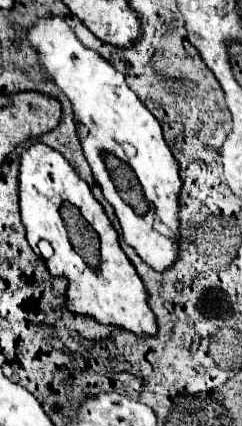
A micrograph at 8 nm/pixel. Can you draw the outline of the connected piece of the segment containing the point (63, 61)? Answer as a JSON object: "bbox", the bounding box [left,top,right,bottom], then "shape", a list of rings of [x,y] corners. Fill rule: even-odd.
{"bbox":[28,18,182,272],"shape":[[[62,18],[38,20],[38,24],[28,32],[28,38],[40,56],[44,74],[56,82],[56,86],[70,98],[74,106],[74,122],[84,148],[84,156],[104,192],[104,198],[112,204],[120,220],[124,242],[134,248],[134,252],[156,272],[172,268],[178,260],[178,246],[162,234],[162,226],[178,234],[178,200],[182,180],[178,174],[180,164],[164,142],[158,120],[128,88],[128,84],[124,82],[124,74],[108,64],[98,52],[82,46]],[[106,154],[112,154],[126,162],[138,176],[144,196],[150,204],[150,210],[144,218],[136,216],[136,212],[116,192],[104,162]]]}

